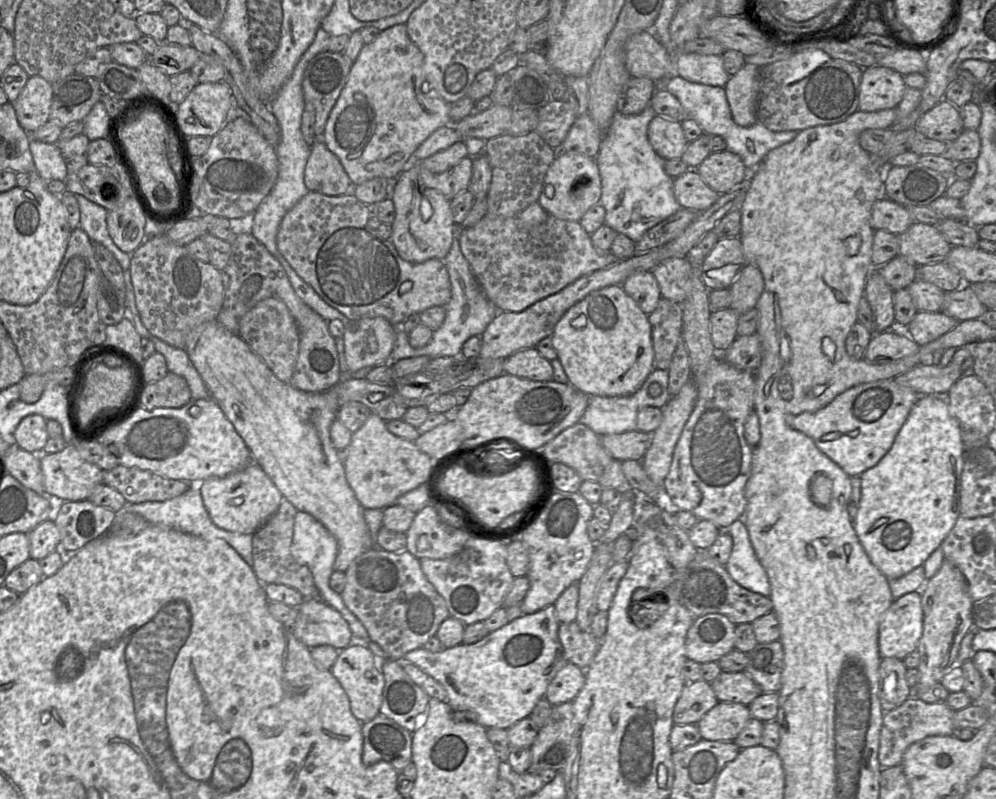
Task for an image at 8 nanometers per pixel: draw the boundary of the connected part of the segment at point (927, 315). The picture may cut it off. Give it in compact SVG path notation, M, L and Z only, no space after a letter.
M919 311L904 331L919 346L923 346L945 335L958 323L944 312Z

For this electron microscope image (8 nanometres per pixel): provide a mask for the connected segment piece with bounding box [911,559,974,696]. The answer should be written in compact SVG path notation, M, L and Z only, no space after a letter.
M944 560L941 568L921 589L921 602L924 613L923 633L917 651L920 661L917 667L919 681L912 687L912 696L921 695L956 666L961 642L973 626L973 605L969 594L968 583L960 569L948 560Z

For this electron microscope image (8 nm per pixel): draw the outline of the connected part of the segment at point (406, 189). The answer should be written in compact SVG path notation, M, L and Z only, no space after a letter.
M415 163L402 171L392 185L390 198L395 207L395 219L391 224L390 240L400 257L411 263L443 260L451 248L454 232L457 232L450 200L433 188L434 176L420 163Z

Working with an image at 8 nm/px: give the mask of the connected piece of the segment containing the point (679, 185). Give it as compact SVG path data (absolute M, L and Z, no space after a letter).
M689 169L674 178L673 185L674 195L678 203L683 208L697 213L709 209L720 196L702 179L697 170Z

